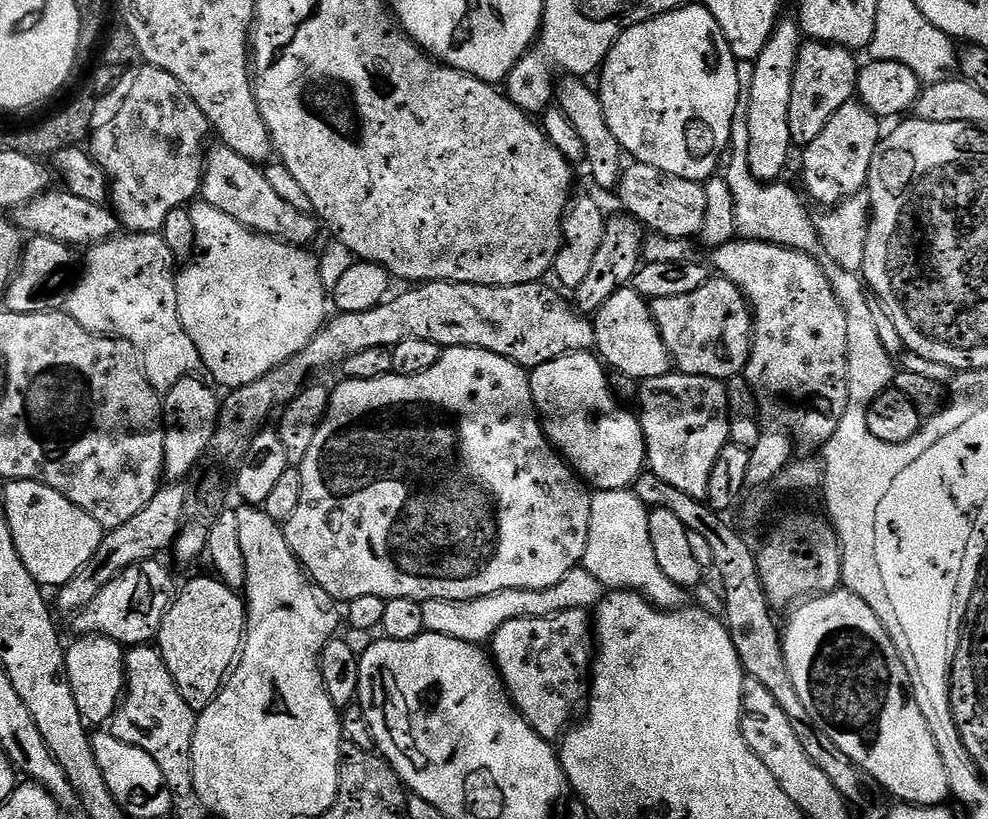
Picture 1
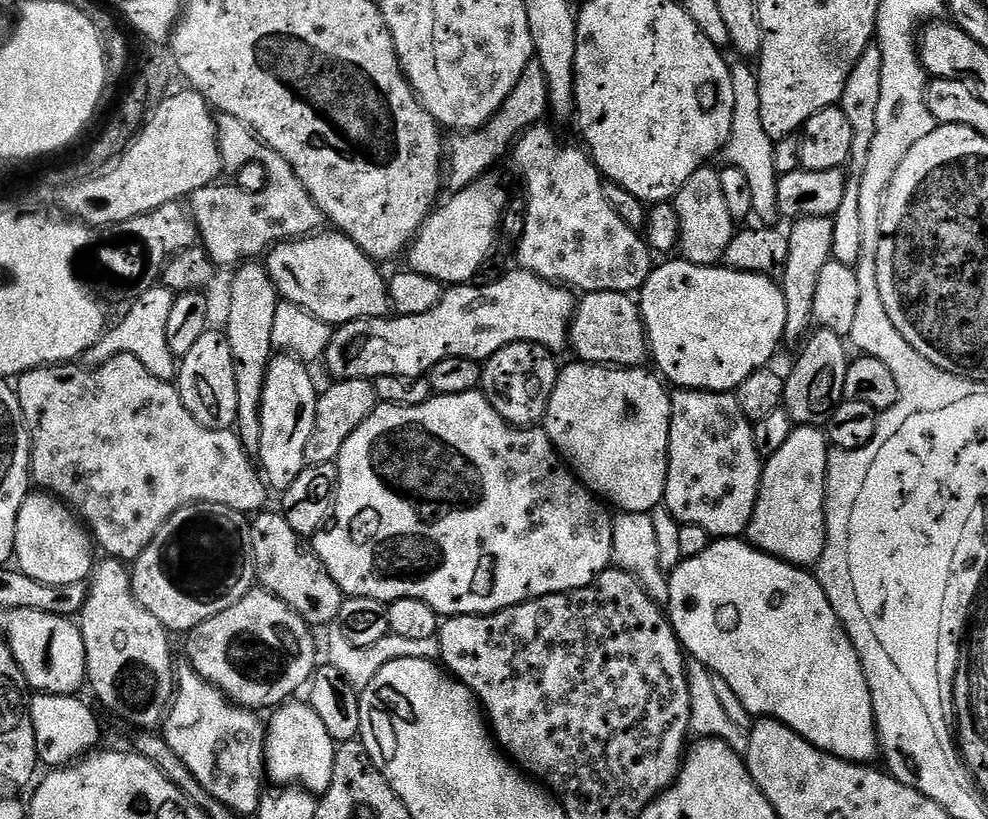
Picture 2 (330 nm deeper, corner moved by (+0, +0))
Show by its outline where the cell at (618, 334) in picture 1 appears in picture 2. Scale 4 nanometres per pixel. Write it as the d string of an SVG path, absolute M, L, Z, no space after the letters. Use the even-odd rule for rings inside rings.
M515 271L508 272L501 280L484 284L481 288L476 288L475 283L449 287L438 306L434 306L434 310L428 310L426 314L393 315L391 318L355 320L349 324L341 324L332 333L332 341L326 353L326 365L333 372L333 377L374 382L383 376L427 377L428 372L438 366L438 362L442 362L442 358L470 358L483 362L507 344L518 342L541 344L554 354L564 351L567 353L577 297L559 283L543 280L532 272Z

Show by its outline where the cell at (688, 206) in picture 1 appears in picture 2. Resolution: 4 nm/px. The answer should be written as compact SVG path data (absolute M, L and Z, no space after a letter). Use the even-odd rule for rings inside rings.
M712 166L699 168L682 186L676 195L675 206L680 223L679 251L692 264L720 264L726 254L726 246L736 236L738 222L730 214L726 206L726 198L722 195L722 178L719 171Z

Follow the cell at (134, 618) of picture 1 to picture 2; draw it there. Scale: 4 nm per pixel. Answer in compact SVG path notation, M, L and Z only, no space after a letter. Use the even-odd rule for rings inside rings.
M221 504L180 508L134 561L130 575L138 602L169 633L187 634L214 614L230 610L234 602L242 602L257 583L249 517Z

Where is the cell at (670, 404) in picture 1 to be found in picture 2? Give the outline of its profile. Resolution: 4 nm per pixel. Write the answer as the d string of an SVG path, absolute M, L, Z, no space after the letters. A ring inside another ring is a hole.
M682 388L671 393L672 417L668 439L668 477L663 507L681 524L702 526L712 538L740 538L747 533L755 503L758 502L764 464L756 448L752 421L742 414L735 395L730 392L699 392Z

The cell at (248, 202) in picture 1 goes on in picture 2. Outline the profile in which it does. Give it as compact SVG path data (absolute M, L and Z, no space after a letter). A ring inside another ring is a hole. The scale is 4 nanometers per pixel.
M321 230L310 236L289 238L277 243L267 253L266 267L281 300L302 306L302 310L314 314L314 318L322 318L322 322L327 324L339 326L355 320L378 320L389 315L386 276L376 269L379 268L377 261L371 260L350 237L342 232Z

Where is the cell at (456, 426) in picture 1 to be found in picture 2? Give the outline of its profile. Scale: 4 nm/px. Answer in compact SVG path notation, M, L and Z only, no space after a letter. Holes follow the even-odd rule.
M477 390L466 394L446 394L445 396L434 394L426 402L422 402L418 406L380 404L366 418L366 422L362 422L362 426L358 426L358 430L354 430L354 434L350 434L350 438L346 438L346 446L342 446L340 451L338 467L340 469L340 481L336 491L334 515L327 527L320 531L317 536L311 537L310 543L315 548L316 556L322 562L322 566L326 570L330 570L330 578L334 578L334 582L338 582L338 586L344 591L345 597L361 596L362 598L374 598L385 602L391 602L398 598L418 598L418 602L426 602L426 606L430 606L444 618L449 616L487 616L490 612L500 612L503 608L513 608L515 604L524 604L528 600L537 600L555 592L573 592L579 588L590 586L602 573L608 571L612 564L612 543L614 542L612 521L614 516L609 505L586 487L561 459L560 453L556 451L555 446L550 442L550 438L544 433L543 427L515 428L514 425L508 424L502 418L502 414L498 414L498 410L494 410L494 406L490 406L490 402L484 396L483 391Z

